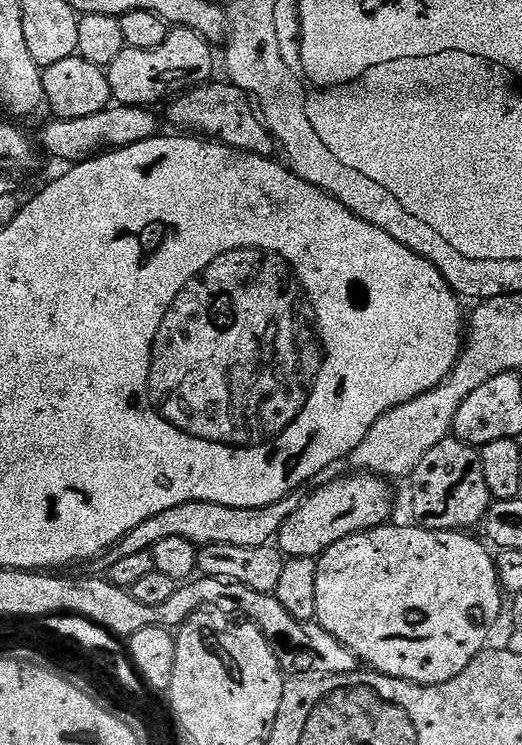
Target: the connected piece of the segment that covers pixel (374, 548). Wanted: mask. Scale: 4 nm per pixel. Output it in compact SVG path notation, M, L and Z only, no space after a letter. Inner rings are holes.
M394 524L356 532L320 553L316 560L316 620L363 663L365 660L369 669L377 668L382 675L408 684L444 684L462 674L489 647L488 635L505 599L496 560L472 534L431 532L419 526L395 528Z

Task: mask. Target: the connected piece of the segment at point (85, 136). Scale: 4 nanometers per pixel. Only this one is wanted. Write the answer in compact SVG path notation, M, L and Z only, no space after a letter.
M122 104L106 107L98 114L90 114L90 118L74 118L73 120L52 118L41 130L38 144L45 157L48 155L56 160L83 162L105 150L129 148L138 142L154 138L158 135L158 128L156 128L156 116L152 112L155 111L147 107L131 108L129 104Z

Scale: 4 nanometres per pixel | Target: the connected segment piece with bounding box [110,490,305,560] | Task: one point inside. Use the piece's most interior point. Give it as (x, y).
(200, 523)

